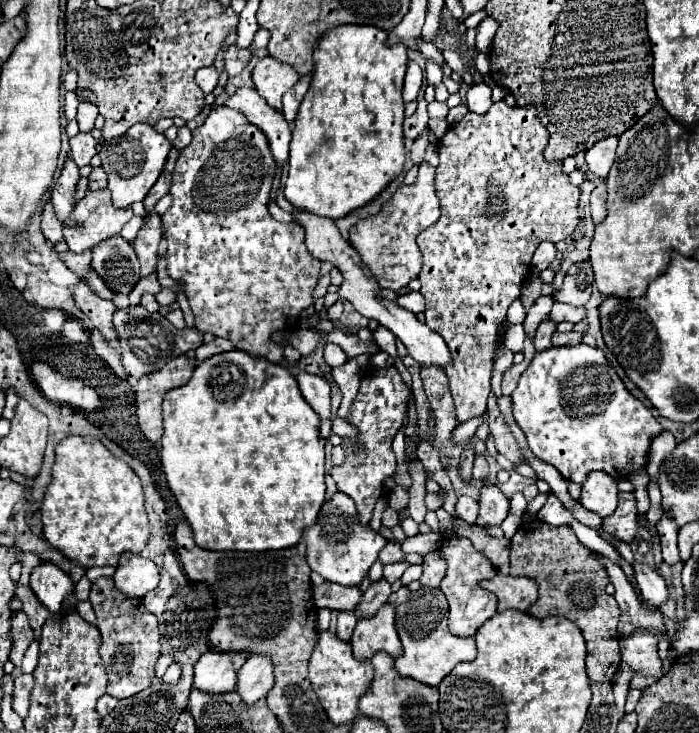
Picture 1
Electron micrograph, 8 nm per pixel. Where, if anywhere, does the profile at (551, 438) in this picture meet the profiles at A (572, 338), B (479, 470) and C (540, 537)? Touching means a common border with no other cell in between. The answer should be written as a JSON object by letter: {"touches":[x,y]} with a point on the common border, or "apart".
{"A":{"touches":[566,345]},"B":"apart","C":"apart"}

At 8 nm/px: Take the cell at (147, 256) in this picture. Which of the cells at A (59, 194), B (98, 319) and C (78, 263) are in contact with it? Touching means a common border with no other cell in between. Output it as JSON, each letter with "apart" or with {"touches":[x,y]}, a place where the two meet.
{"A":"apart","B":"apart","C":"apart"}

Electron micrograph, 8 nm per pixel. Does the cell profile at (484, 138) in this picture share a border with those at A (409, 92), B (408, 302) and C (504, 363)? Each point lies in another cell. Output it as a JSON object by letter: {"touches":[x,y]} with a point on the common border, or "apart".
{"A":"apart","B":{"touches":[424,300]},"C":{"touches":[492,371]}}

